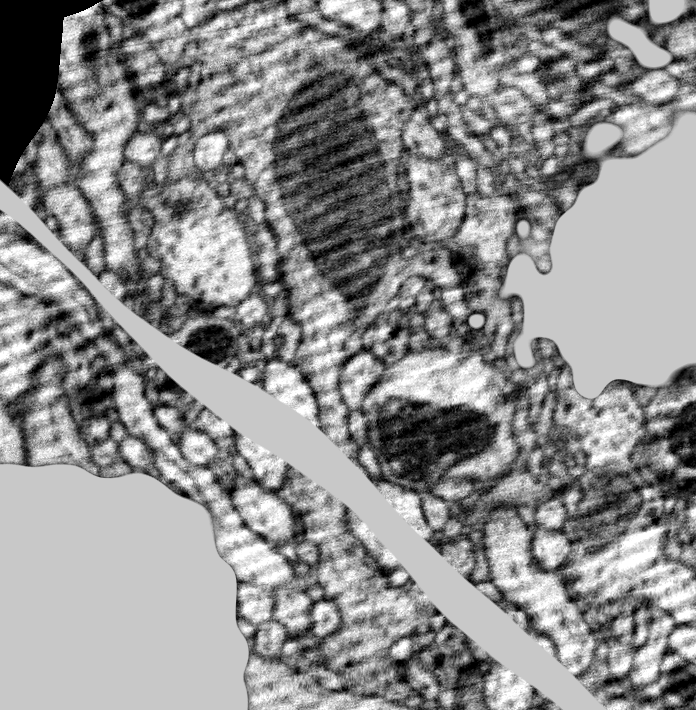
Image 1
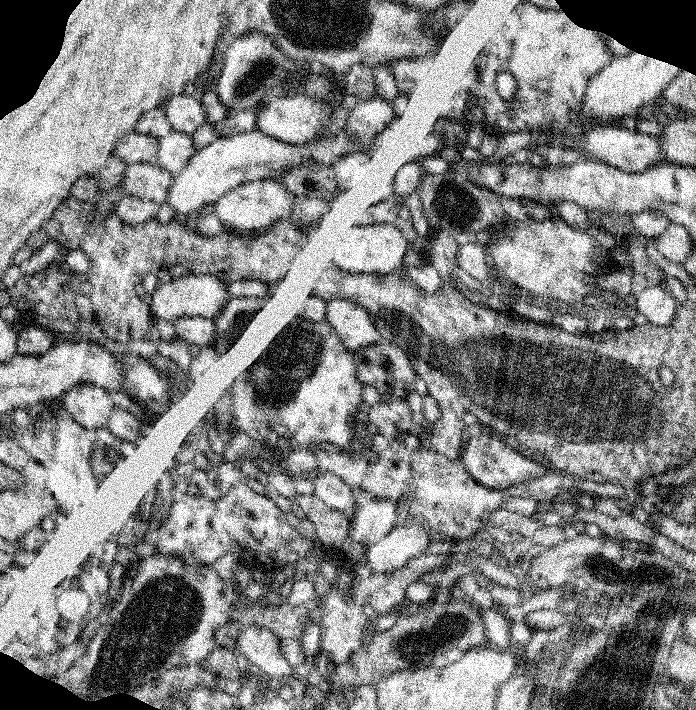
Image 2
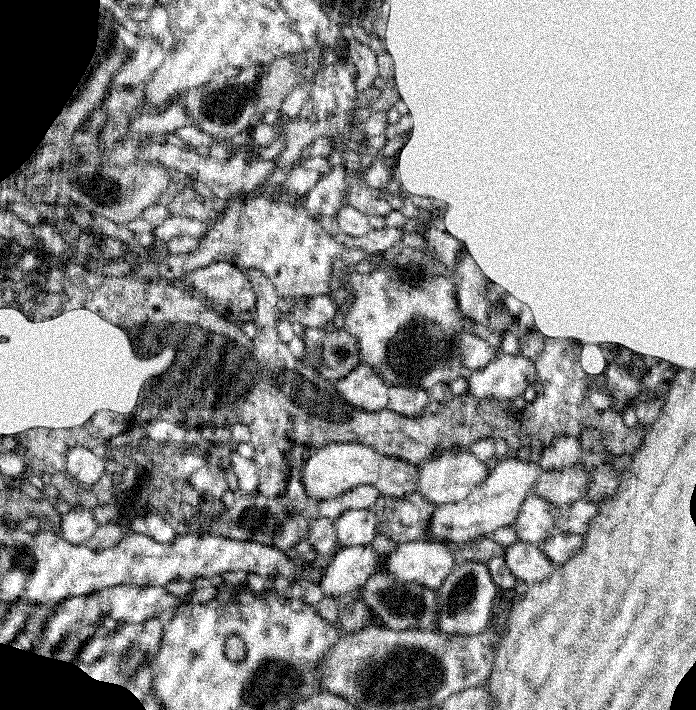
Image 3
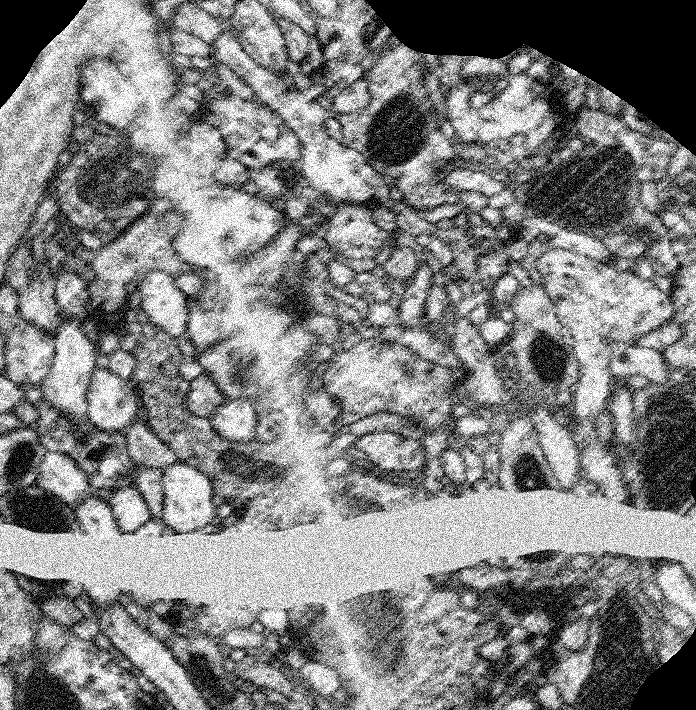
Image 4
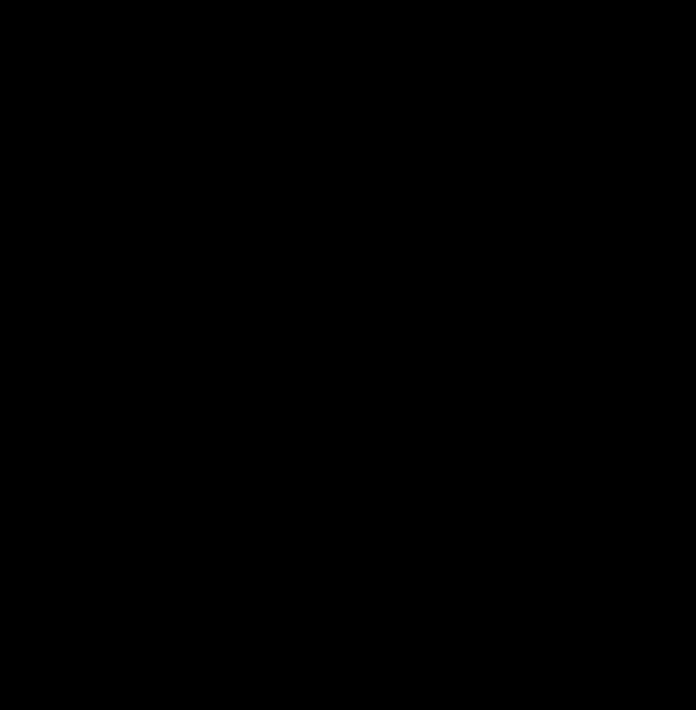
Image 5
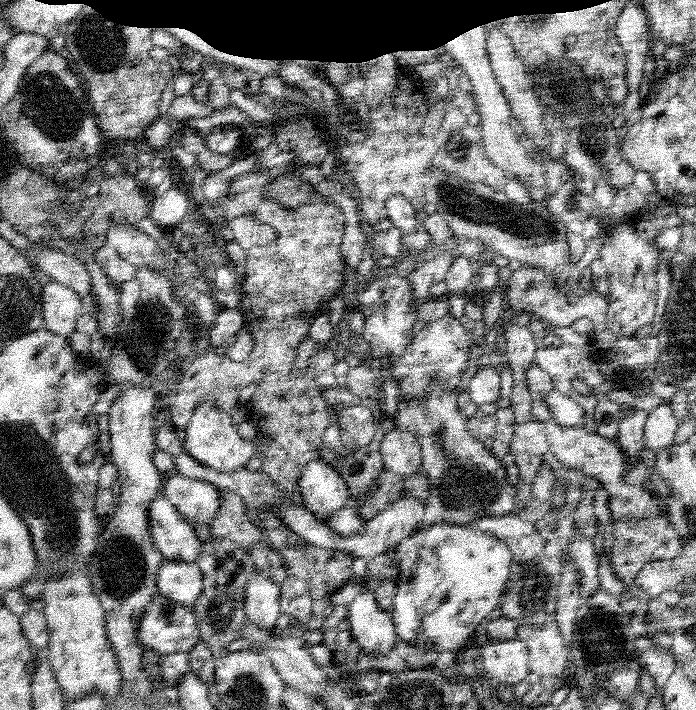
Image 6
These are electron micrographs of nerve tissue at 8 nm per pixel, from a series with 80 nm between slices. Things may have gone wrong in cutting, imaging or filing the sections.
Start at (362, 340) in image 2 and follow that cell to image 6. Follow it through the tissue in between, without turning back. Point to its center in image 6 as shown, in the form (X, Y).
(322, 490)

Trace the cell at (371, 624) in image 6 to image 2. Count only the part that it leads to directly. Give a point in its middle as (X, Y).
(195, 295)

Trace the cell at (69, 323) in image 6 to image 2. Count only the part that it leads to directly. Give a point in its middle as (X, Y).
(628, 150)

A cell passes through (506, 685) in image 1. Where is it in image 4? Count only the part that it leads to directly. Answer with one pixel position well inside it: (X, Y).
(107, 98)

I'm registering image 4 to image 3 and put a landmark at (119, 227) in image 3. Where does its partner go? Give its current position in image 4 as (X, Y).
(504, 566)

